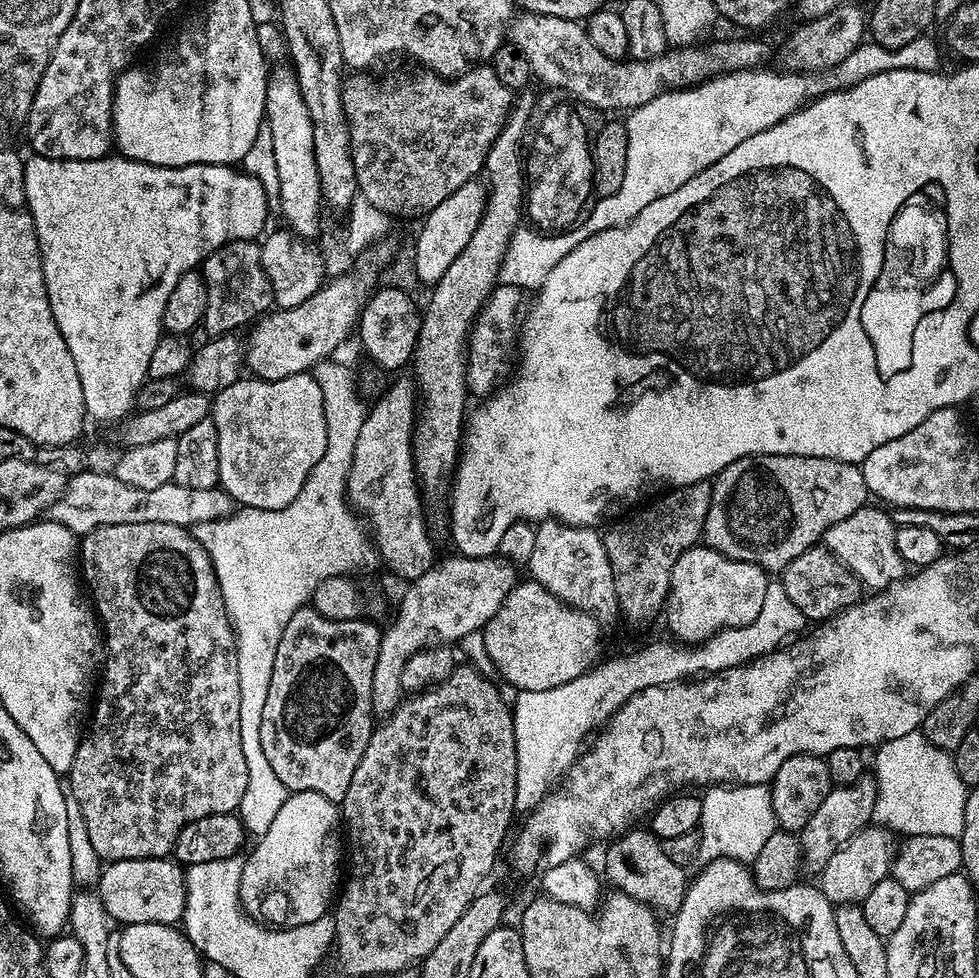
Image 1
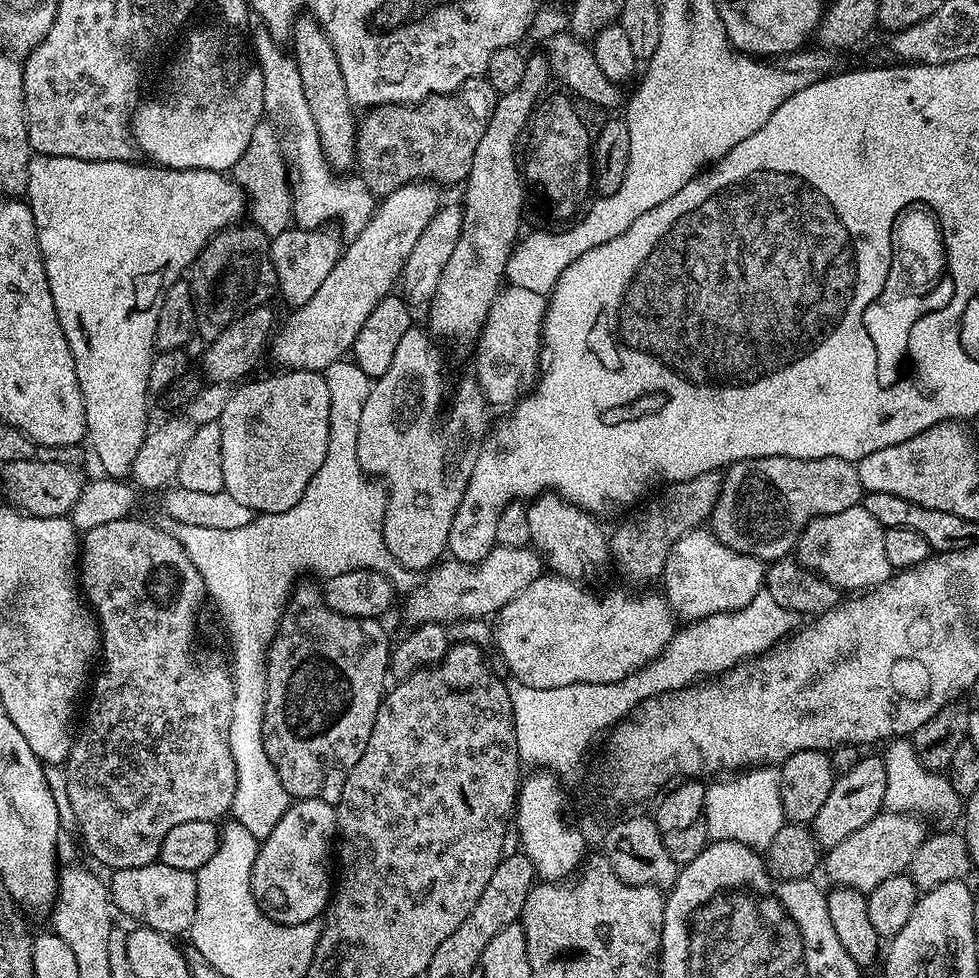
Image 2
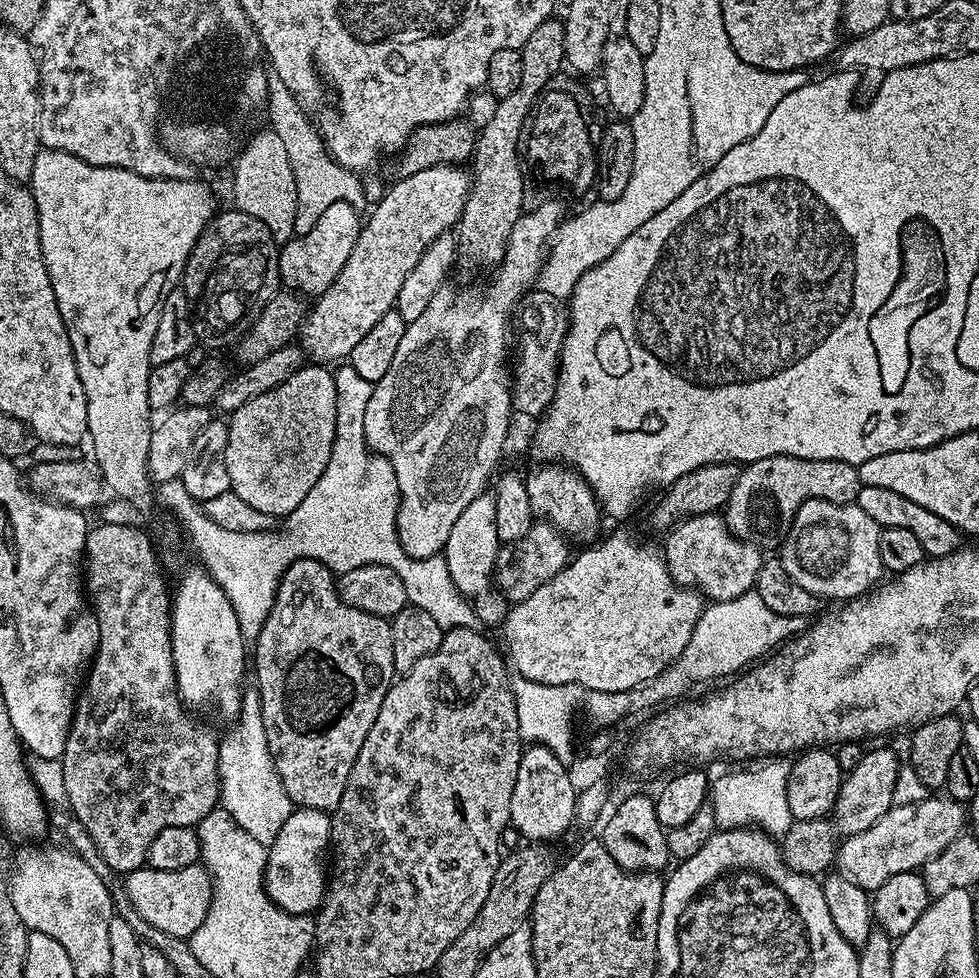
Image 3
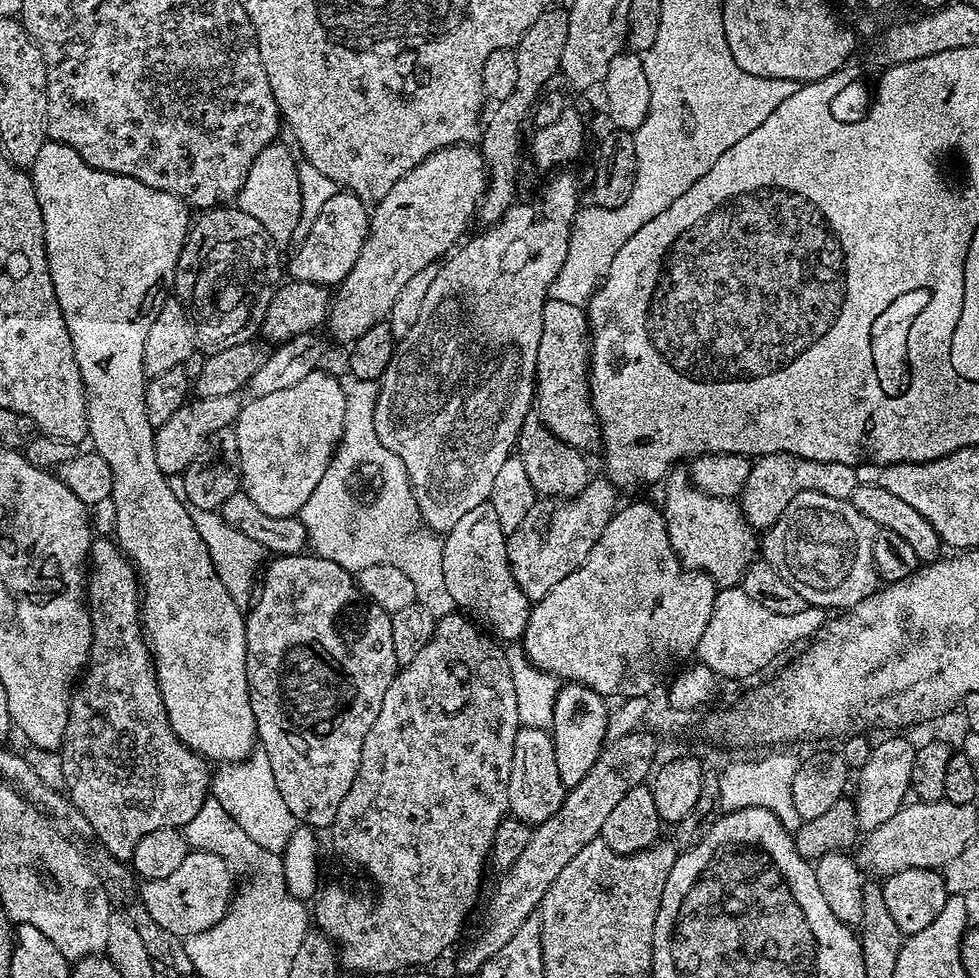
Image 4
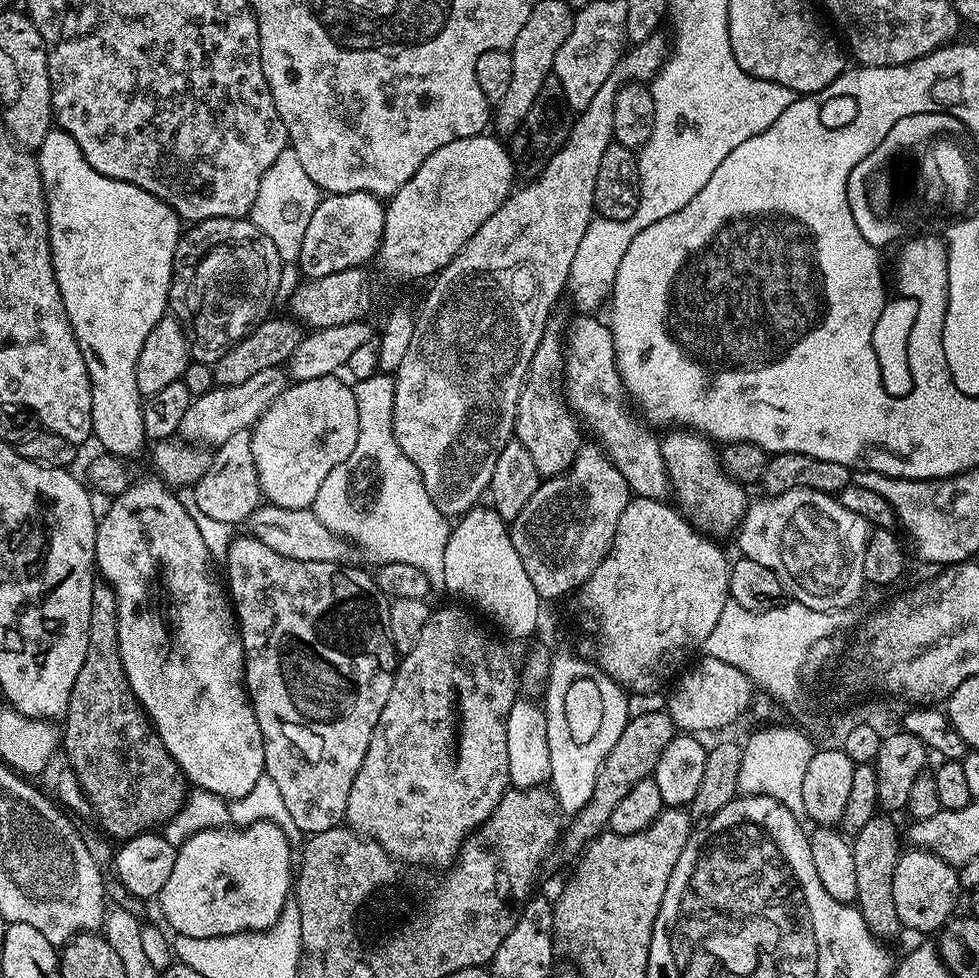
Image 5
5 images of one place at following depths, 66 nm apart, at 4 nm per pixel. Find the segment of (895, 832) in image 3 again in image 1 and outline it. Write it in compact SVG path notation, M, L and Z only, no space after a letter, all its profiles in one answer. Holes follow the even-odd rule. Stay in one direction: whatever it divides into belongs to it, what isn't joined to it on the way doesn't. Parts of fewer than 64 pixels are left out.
M869 826L861 832L855 832L840 849L826 862L826 866L818 873L820 892L832 905L860 904L878 886L878 882L889 879L892 871L894 840L887 828Z

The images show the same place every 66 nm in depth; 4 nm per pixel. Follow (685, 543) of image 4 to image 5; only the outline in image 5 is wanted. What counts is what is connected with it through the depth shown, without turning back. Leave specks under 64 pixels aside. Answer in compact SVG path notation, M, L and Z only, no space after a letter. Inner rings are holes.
M684 432L674 434L661 441L660 449L668 466L668 483L674 496L676 492L675 503L680 515L700 534L735 533L744 523L744 514L748 511L750 497L744 493L747 491L732 477L724 475L718 463L717 449L705 437Z

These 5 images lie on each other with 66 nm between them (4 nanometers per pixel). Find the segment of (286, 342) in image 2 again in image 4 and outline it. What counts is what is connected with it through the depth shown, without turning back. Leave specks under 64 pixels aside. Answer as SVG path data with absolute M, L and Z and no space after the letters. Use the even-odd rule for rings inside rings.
M467 143L440 148L418 162L410 174L398 178L390 194L375 205L362 254L358 254L354 270L346 274L331 297L326 321L329 334L348 346L362 338L370 326L385 323L402 286L414 274L447 257L461 243L463 232L477 215L480 199L487 189L484 156L479 147Z

